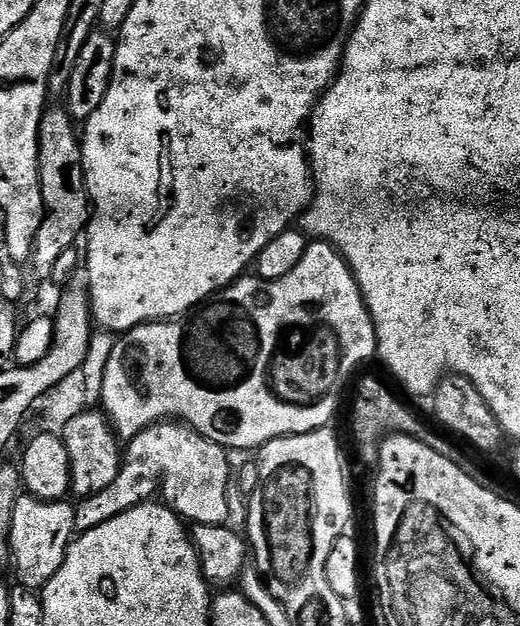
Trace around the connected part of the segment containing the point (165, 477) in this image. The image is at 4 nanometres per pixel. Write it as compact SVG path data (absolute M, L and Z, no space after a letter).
M167 420L165 422L158 422L155 426L149 426L147 430L141 430L135 438L129 439L128 445L124 450L124 457L122 460L122 467L116 476L116 480L112 480L112 484L108 484L108 488L104 488L104 492L96 492L92 496L81 499L77 503L74 512L74 528L75 531L81 532L83 530L91 530L100 524L104 524L108 520L112 520L116 516L120 516L124 512L128 512L132 508L136 508L142 502L149 502L154 499L161 499L165 505L169 506L175 514L181 516L187 523L197 524L199 526L220 526L229 519L230 513L228 512L228 484L232 481L232 474L230 474L230 462L228 459L227 451L221 446L217 446L215 442L210 442L203 434L196 432L193 428L183 424L178 420Z

